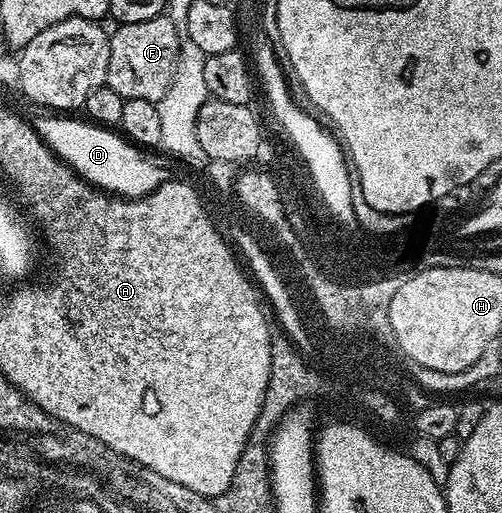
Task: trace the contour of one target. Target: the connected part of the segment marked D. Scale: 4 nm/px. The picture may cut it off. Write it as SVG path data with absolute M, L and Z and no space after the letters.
M69 115L47 116L51 117L34 119L36 133L57 157L102 192L126 199L145 197L163 182L172 180L173 173L159 167L152 158L145 156L141 163L142 150L118 132L83 119L71 119Z

